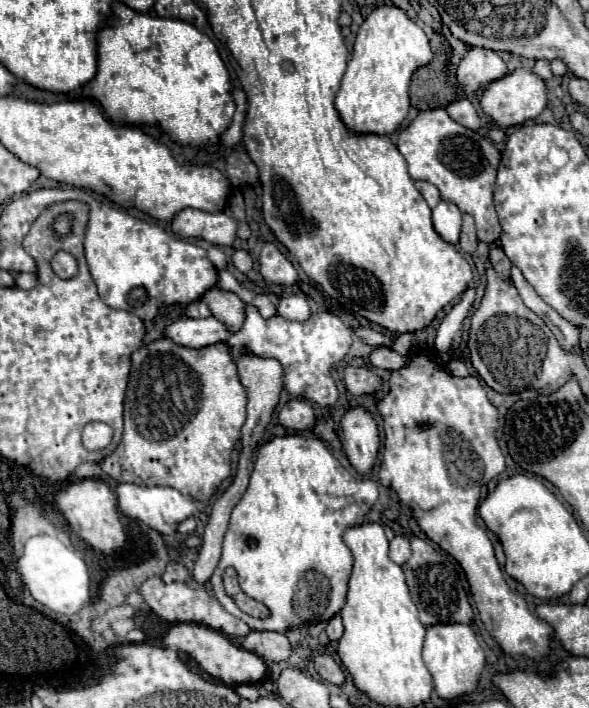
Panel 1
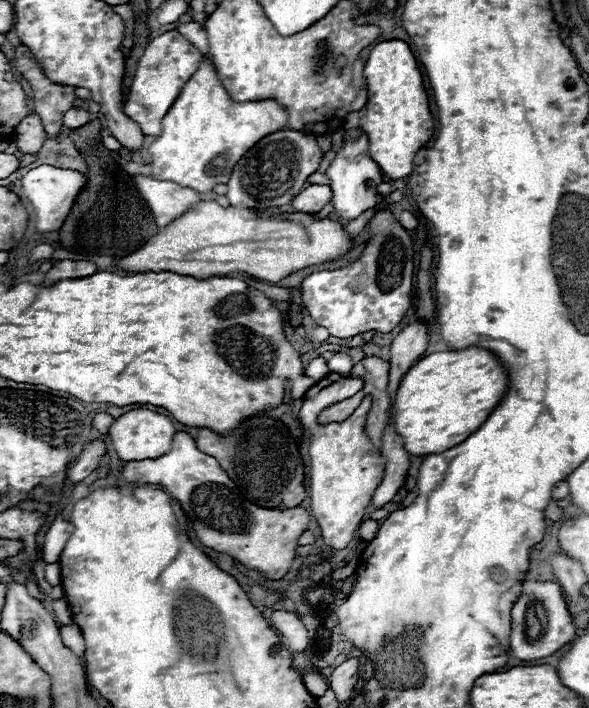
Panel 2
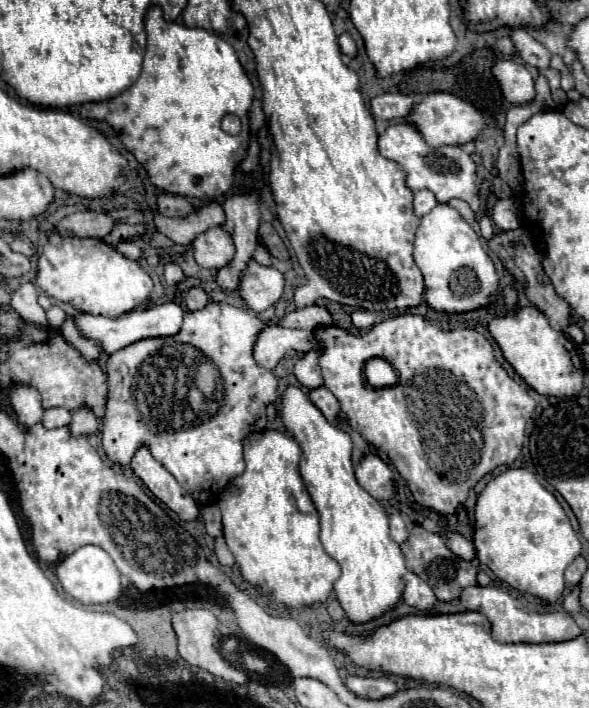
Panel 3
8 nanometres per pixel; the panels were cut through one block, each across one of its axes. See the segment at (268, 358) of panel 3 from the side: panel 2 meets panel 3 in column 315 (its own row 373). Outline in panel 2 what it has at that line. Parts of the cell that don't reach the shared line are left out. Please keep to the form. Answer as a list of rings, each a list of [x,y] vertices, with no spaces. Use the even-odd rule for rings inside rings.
[[[336,352],[330,360],[328,360],[328,368],[330,372],[336,372],[343,376],[347,376],[353,367],[351,356],[344,354],[344,352]]]

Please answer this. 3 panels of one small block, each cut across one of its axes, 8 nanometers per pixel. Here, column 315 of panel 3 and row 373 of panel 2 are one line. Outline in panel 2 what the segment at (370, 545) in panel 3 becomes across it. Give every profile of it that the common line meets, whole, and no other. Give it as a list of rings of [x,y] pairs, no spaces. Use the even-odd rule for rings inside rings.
[[[482,348],[436,352],[416,362],[400,380],[390,414],[410,456],[438,454],[466,440],[496,408],[506,392],[502,364]]]

